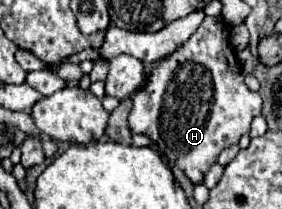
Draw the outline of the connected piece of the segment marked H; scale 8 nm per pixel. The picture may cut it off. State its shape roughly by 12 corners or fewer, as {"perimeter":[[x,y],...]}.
{"perimeter":[[206,16],[131,98],[129,128],[203,182],[263,108]]}

